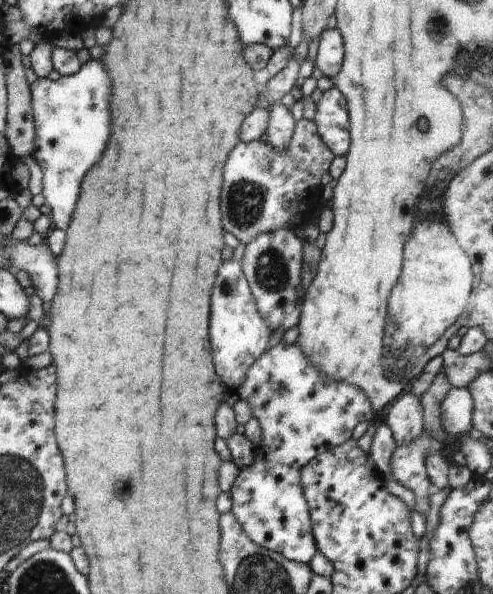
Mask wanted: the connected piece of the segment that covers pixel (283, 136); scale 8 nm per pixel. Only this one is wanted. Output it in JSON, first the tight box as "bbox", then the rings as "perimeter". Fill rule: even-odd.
{"bbox":[266,103,296,152],"perimeter":[[[282,103],[272,105],[269,110],[269,126],[266,132],[269,143],[277,152],[285,152],[285,148],[289,148],[296,122],[291,110]]]}

